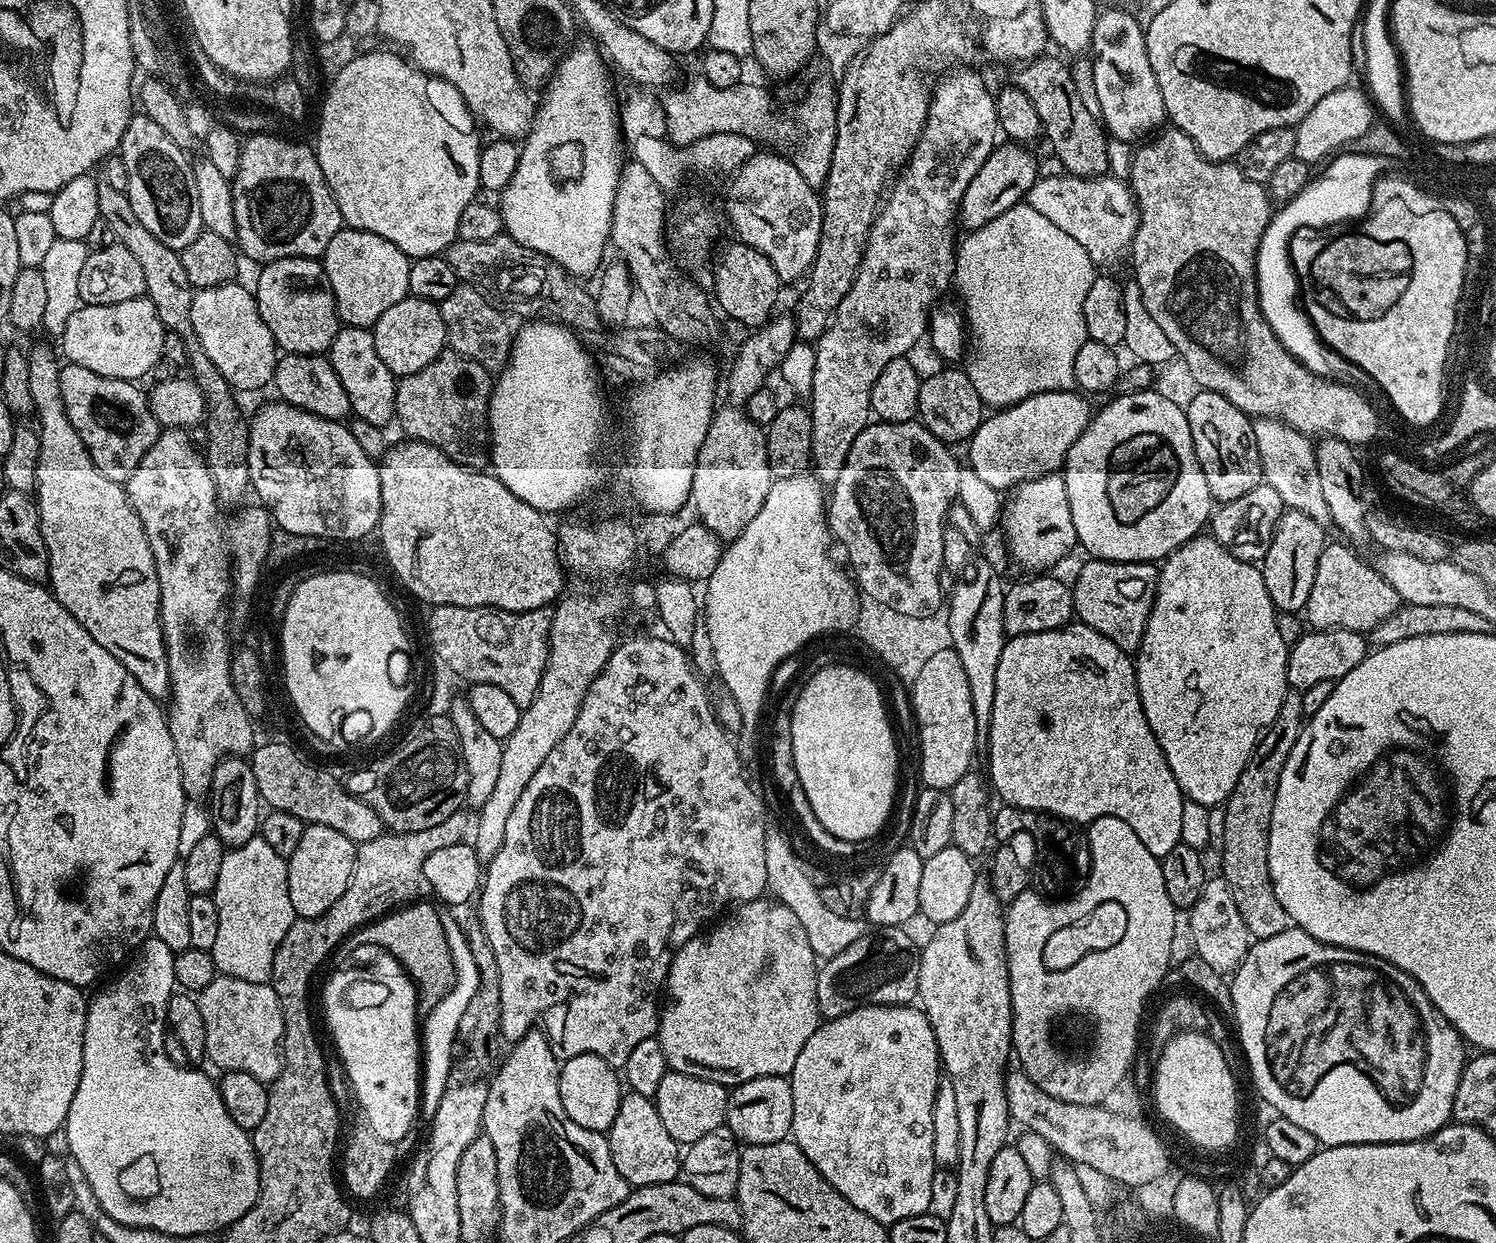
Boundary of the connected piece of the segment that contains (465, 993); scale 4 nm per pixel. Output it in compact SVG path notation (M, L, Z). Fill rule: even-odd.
M447 905L438 906L438 918L441 919L442 930L446 933L446 942L449 943L450 956L454 963L454 986L446 994L446 997L442 998L442 1001L434 1006L430 1014L423 1017L420 1026L422 1051L420 1116L426 1120L431 1120L434 1114L437 1113L438 1103L441 1102L445 1090L451 1085L458 1042L458 1025L479 986L478 968L472 950L470 950L467 933L463 926L461 928L453 912L455 911Z

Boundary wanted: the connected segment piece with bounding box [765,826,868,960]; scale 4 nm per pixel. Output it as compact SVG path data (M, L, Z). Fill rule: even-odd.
M769 827L766 836L766 874L767 891L781 904L793 911L798 922L806 930L811 949L819 959L825 960L837 956L847 946L857 941L860 936L867 935L868 924L865 919L860 921L854 916L839 916L826 910L819 896L817 883L814 884L806 870L805 860L794 850L789 840L776 827Z

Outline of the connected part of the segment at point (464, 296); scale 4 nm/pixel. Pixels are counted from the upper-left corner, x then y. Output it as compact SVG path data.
M457 283L454 294L439 301L440 313L448 335L447 347L478 362L478 366L485 368L489 374L496 374L508 363L516 328L499 312L501 309L495 303L492 305L484 296L487 295L473 285Z

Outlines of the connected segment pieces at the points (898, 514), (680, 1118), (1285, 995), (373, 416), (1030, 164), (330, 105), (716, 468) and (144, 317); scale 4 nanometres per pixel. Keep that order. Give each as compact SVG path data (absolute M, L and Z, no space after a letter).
M907 420L901 424L885 424L883 422L869 423L862 429L858 438L854 438L854 446L850 446L850 454L846 454L846 462L842 466L842 474L838 474L838 482L831 485L830 499L826 504L828 526L833 537L840 539L848 560L852 563L851 575L858 585L859 591L864 592L869 601L890 606L890 610L898 610L898 614L911 616L934 616L941 611L942 596L940 600L940 576L944 572L944 559L942 558L942 530L950 516L956 495L960 492L960 464L951 447L938 439L930 430L916 420Z
M669 1070L659 1083L654 1099L658 1118L662 1118L670 1138L674 1138L676 1144L687 1146L698 1142L698 1138L706 1138L706 1134L721 1131L725 1127L728 1094L729 1089L718 1082Z
M1290 926L1282 934L1274 934L1274 938L1256 940L1249 947L1246 958L1231 973L1230 983L1233 998L1231 1015L1236 1018L1234 1028L1238 1033L1240 1051L1243 1059L1248 1059L1248 1068L1252 1071L1252 1080L1261 1098L1273 1108L1273 1113L1285 1116L1290 1122L1314 1134L1320 1145L1337 1148L1343 1144L1405 1144L1434 1135L1452 1120L1454 1090L1458 1090L1458 1078L1462 1078L1466 1063L1466 1041L1460 1031L1437 1010L1434 1002L1430 1002L1419 982L1410 974L1398 970L1398 966L1365 952L1323 944L1301 928Z
M341 327L326 355L334 366L334 374L338 374L338 382L342 382L342 390L346 390L346 398L350 398L351 415L380 429L387 429L387 424L393 423L396 414L398 378L393 372L386 370L386 362L378 358L372 329Z
M1015 142L997 143L996 147L992 149L992 153L986 158L986 162L982 162L982 170L978 170L978 174L974 174L974 178L970 178L970 186L966 186L966 194L962 194L958 220L961 225L965 224L965 229L981 228L986 226L986 222L994 222L994 218L998 218L998 214L1006 214L1006 210L1010 210L1027 197L1030 186L1034 186L1034 182L1038 178L1036 160L1032 157L1032 150L1031 147Z
M367 52L360 54L342 67L338 75L330 80L328 93L324 96L324 105L320 108L320 125L316 128L316 144L314 151L318 158L318 166L322 166L322 174L334 194L334 202L338 202L338 210L342 214L344 224L349 228L357 228L370 234L378 234L378 238L386 238L386 242L394 242L398 250L402 250L410 258L418 256L439 256L458 239L458 218L462 218L462 210L477 199L481 191L479 182L479 156L482 141L476 133L477 121L468 107L464 105L462 94L449 91L448 116L432 101L432 84L427 72L421 72L415 64L409 62L403 55L392 52Z
M773 315L761 328L755 329L737 350L732 369L728 372L728 396L736 403L736 408L715 409L696 459L692 495L696 497L697 508L700 508L699 523L705 524L721 542L738 539L742 530L754 522L758 510L762 510L762 502L766 502L766 494L770 494L774 479L768 465L765 429L755 424L740 406L748 401L750 394L765 387L764 379L768 372L775 373L790 346L797 343L795 319L791 315L780 315Z
M146 298L130 302L114 302L110 306L86 304L80 307L66 322L62 343L67 363L86 366L86 370L94 370L94 374L102 374L110 378L122 378L133 382L139 381L139 376L147 377L154 365L159 364L164 355L164 323L158 318L158 310Z

